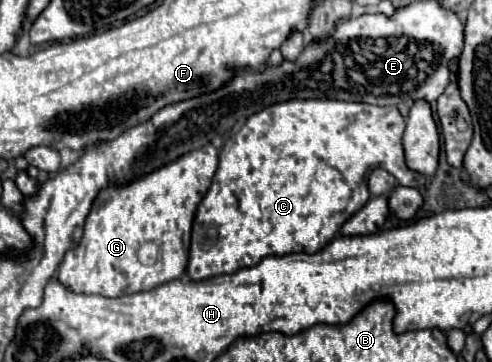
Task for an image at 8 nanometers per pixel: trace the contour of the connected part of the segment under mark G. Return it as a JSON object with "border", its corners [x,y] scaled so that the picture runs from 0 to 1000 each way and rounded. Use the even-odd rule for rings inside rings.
{"border":[[[419,398],[260,514],[224,514],[207,525],[175,602],[163,680],[138,691],[118,740],[118,779],[150,812],[240,823],[256,807],[301,807],[325,785],[370,768],[382,735],[398,575],[431,508],[439,459],[443,414]],[[297,669],[313,669],[325,685],[325,718],[313,735],[297,735],[280,718],[280,685]]]}

